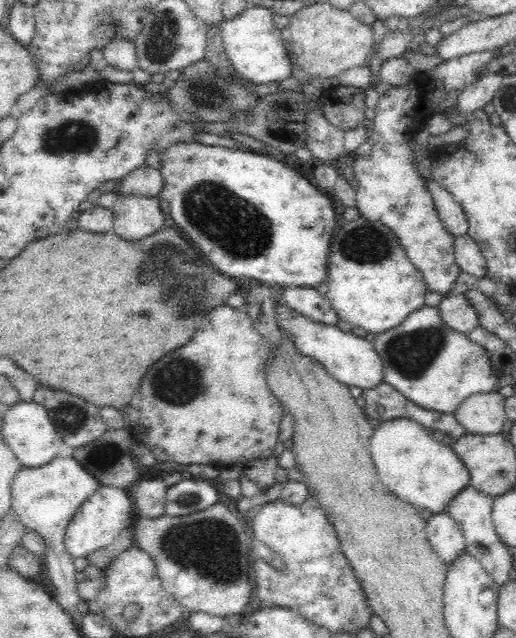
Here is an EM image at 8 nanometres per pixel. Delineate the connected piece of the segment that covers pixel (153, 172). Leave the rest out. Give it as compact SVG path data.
M146 164L129 172L118 185L117 194L139 194L140 196L156 197L164 186L162 173Z

